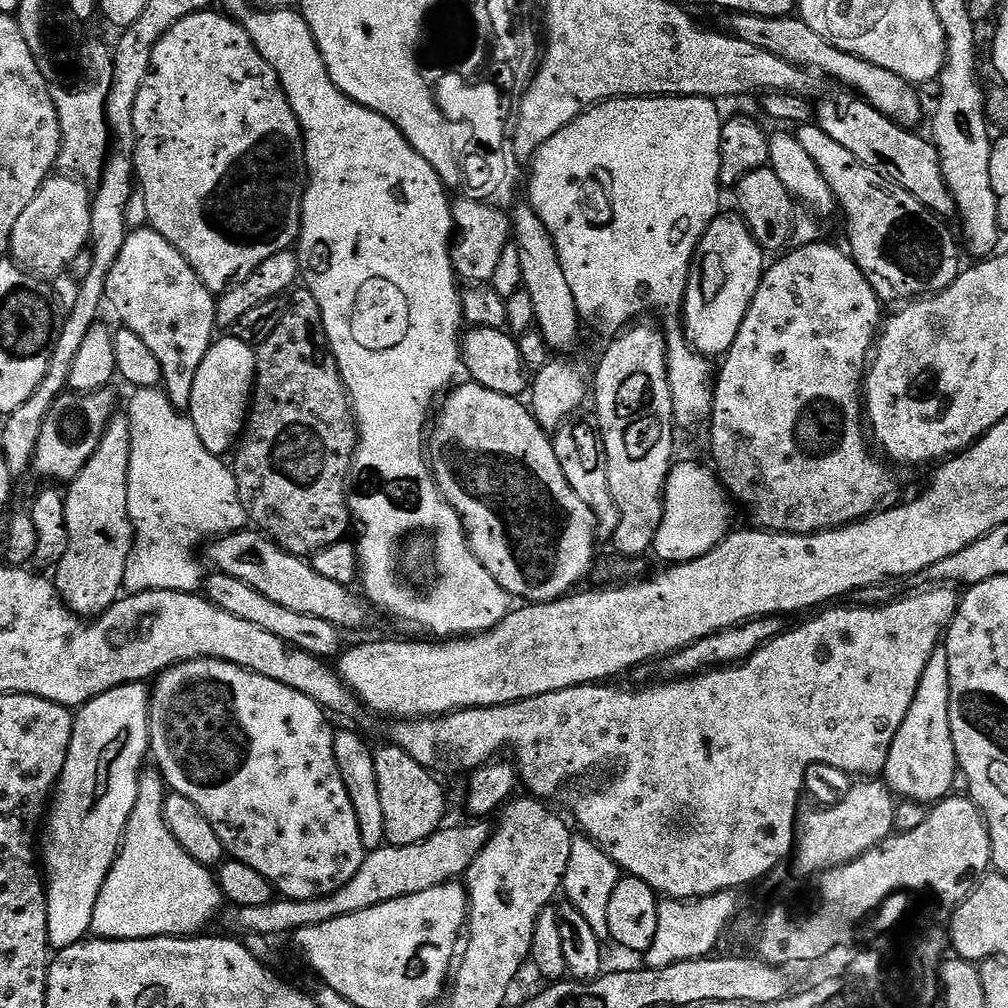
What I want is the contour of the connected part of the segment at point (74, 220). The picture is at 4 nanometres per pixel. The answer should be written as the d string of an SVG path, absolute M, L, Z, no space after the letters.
M53 174L45 180L30 206L22 210L10 238L11 259L24 271L41 278L53 278L63 273L79 252L90 244L92 196L89 185L75 175L60 175L64 176Z

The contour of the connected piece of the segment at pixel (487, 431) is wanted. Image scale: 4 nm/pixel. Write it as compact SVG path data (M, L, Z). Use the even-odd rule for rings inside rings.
M475 382L467 383L461 388L453 387L443 397L444 405L441 408L439 405L438 411L435 413L434 427L430 432L431 448L433 444L432 452L430 448L432 476L436 479L436 485L446 498L446 502L450 502L450 506L459 514L460 521L464 524L464 530L468 533L468 545L472 547L472 552L480 559L482 566L486 566L489 574L504 587L504 591L508 593L509 597L521 596L521 601L533 604L549 604L551 600L560 600L569 595L577 587L575 584L592 568L592 559L596 556L596 544L598 545L594 514L590 510L590 506L586 506L586 502L582 502L582 498L578 498L578 494L574 494L574 490L570 490L570 482L566 482L566 474L562 474L562 466L558 466L558 457L554 455L554 446L549 433L540 427L531 411L525 405L523 408L517 397L498 394Z

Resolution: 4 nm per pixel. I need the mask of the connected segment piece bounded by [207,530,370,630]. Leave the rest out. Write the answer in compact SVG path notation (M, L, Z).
M259 530L221 535L213 539L207 548L208 556L212 559L211 567L215 571L230 574L230 578L239 578L246 582L246 586L254 586L258 594L266 594L270 602L278 602L278 606L286 606L286 610L298 610L298 614L322 618L341 630L362 627L370 613L369 605L357 593L356 597L349 585L322 578L322 574L318 574L307 559L293 556Z

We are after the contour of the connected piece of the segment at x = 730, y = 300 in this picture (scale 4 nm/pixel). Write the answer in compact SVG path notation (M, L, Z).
M721 214L712 221L692 258L682 305L682 331L697 352L720 358L730 350L764 277L765 267L766 253L739 215Z

